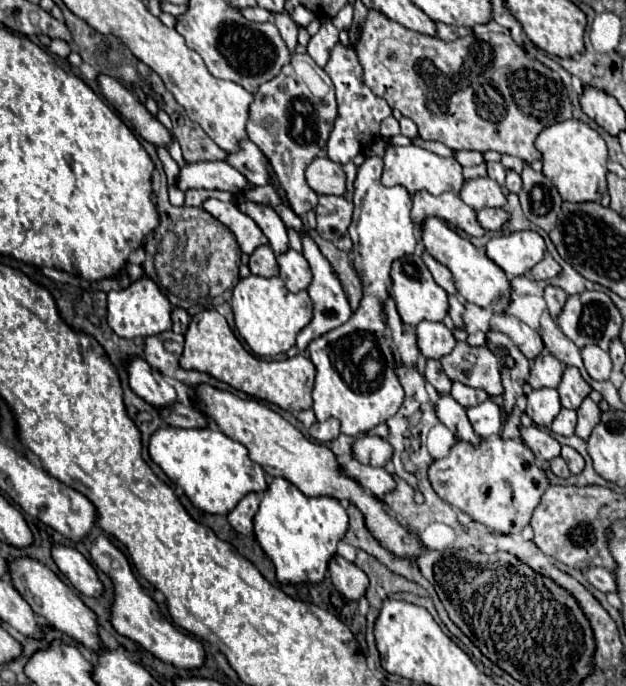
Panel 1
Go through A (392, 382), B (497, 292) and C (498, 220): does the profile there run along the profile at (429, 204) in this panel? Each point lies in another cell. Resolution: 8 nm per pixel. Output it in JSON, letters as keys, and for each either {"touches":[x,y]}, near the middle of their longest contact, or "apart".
{"A":{"touches":[412,216]},"B":{"touches":[436,217]},"C":{"touches":[478,220]}}

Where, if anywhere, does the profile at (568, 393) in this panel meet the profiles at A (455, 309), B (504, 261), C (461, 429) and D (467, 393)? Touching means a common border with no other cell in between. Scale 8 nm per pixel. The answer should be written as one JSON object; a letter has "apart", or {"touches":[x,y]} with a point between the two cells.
{"A":"apart","B":"apart","C":"apart","D":"apart"}

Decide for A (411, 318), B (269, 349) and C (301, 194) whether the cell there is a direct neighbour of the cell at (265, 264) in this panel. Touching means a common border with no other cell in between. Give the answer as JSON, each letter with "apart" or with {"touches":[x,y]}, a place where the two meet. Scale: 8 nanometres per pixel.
{"A":"apart","B":{"touches":[263,275]},"C":"apart"}

